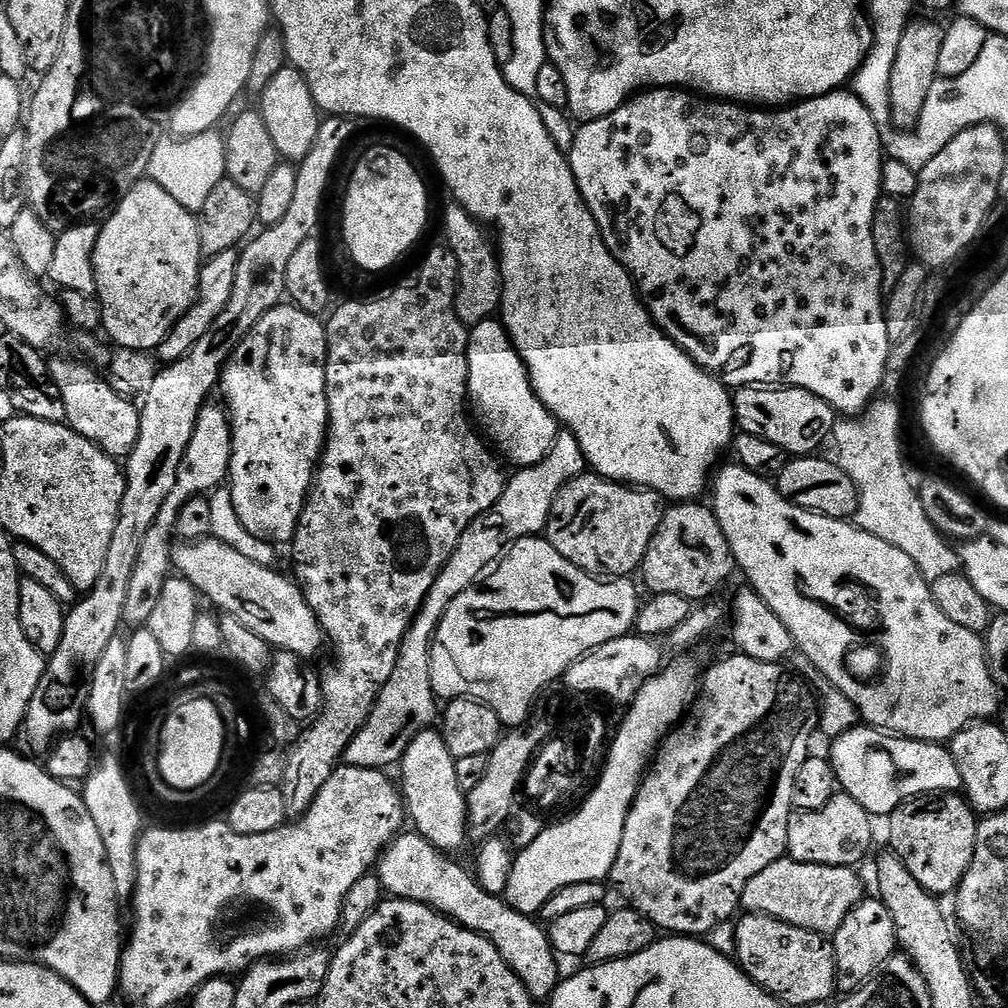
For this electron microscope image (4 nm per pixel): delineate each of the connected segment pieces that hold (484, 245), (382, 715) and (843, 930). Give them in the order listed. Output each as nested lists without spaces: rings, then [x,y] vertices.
[[[451,206],[444,212],[446,246],[458,258],[460,279],[456,285],[456,313],[466,326],[493,319],[500,312],[500,264],[494,240],[487,236],[485,225],[475,220],[465,208]]]
[[[561,431],[552,444],[552,449],[546,454],[546,458],[542,458],[542,462],[529,468],[513,471],[513,476],[511,473],[507,477],[502,498],[498,498],[498,502],[491,510],[484,512],[478,518],[474,518],[474,522],[470,522],[470,526],[466,526],[462,538],[458,538],[458,546],[454,550],[454,554],[450,554],[450,558],[445,562],[444,569],[438,574],[434,586],[430,586],[430,590],[420,607],[420,613],[412,619],[411,626],[402,638],[400,657],[394,666],[394,674],[390,674],[390,682],[386,682],[386,686],[382,686],[364,725],[356,731],[350,746],[344,751],[343,763],[345,765],[354,768],[379,768],[381,770],[388,770],[391,764],[392,767],[399,765],[410,746],[410,742],[414,742],[414,738],[420,732],[435,725],[432,724],[435,720],[437,723],[438,708],[436,712],[436,703],[438,703],[438,697],[436,691],[432,689],[432,675],[430,674],[432,637],[435,636],[450,602],[454,602],[454,598],[458,598],[458,594],[462,594],[462,590],[473,587],[485,573],[495,568],[500,563],[504,553],[513,544],[527,536],[540,536],[547,529],[550,510],[554,506],[554,498],[558,498],[560,491],[575,476],[583,476],[585,472],[586,461],[582,454],[582,448],[578,446],[578,440],[572,436],[571,432]]]
[[[865,898],[858,906],[854,906],[846,922],[842,922],[842,926],[831,937],[831,942],[836,955],[836,986],[844,994],[854,992],[863,986],[898,952],[894,918],[890,918],[890,910],[886,910],[879,898]]]

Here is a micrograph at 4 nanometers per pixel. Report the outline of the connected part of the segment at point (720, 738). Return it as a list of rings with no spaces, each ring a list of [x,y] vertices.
[[[743,654],[735,655],[718,661],[709,672],[703,673],[684,719],[664,737],[632,799],[632,809],[628,812],[622,842],[618,846],[618,858],[614,858],[610,873],[610,881],[628,899],[625,901],[664,934],[704,938],[714,930],[714,926],[729,923],[741,911],[740,899],[742,890],[746,890],[746,882],[750,882],[754,874],[762,874],[766,866],[781,859],[788,851],[788,820],[794,811],[794,777],[798,774],[798,766],[808,760],[812,735],[818,732],[818,696],[795,671],[787,672],[783,663],[758,662]]]

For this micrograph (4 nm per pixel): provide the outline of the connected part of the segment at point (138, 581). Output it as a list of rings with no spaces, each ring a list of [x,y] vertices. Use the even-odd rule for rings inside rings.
[[[215,402],[205,404],[204,409],[198,414],[190,446],[186,446],[186,454],[178,466],[174,490],[170,490],[166,502],[162,502],[162,510],[158,510],[154,526],[150,526],[150,530],[146,530],[146,538],[142,538],[142,550],[138,550],[138,562],[134,566],[134,575],[130,577],[130,591],[126,593],[123,619],[125,625],[147,625],[150,614],[154,614],[154,606],[162,595],[162,586],[166,586],[173,571],[174,529],[182,510],[196,496],[208,496],[229,479],[228,463],[232,461],[232,423],[228,421],[227,411],[219,403],[216,404]]]

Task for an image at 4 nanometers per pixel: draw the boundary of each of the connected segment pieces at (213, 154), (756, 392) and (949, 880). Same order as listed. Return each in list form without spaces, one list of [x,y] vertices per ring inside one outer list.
[[[219,131],[203,132],[183,138],[161,138],[151,145],[152,153],[146,156],[147,179],[158,182],[166,194],[171,194],[179,204],[193,214],[206,206],[214,186],[226,178],[224,136]]]
[[[783,386],[737,388],[732,392],[732,409],[739,431],[766,438],[766,442],[774,442],[774,446],[796,458],[815,453],[816,447],[831,437],[832,427],[838,419],[837,412],[818,398],[818,394]]]
[[[933,794],[927,798],[917,798],[901,802],[887,817],[888,840],[892,843],[891,851],[914,874],[914,882],[922,886],[931,896],[944,898],[944,895],[955,893],[962,882],[966,870],[970,870],[970,862],[974,858],[976,845],[977,813],[967,799],[960,794]]]

